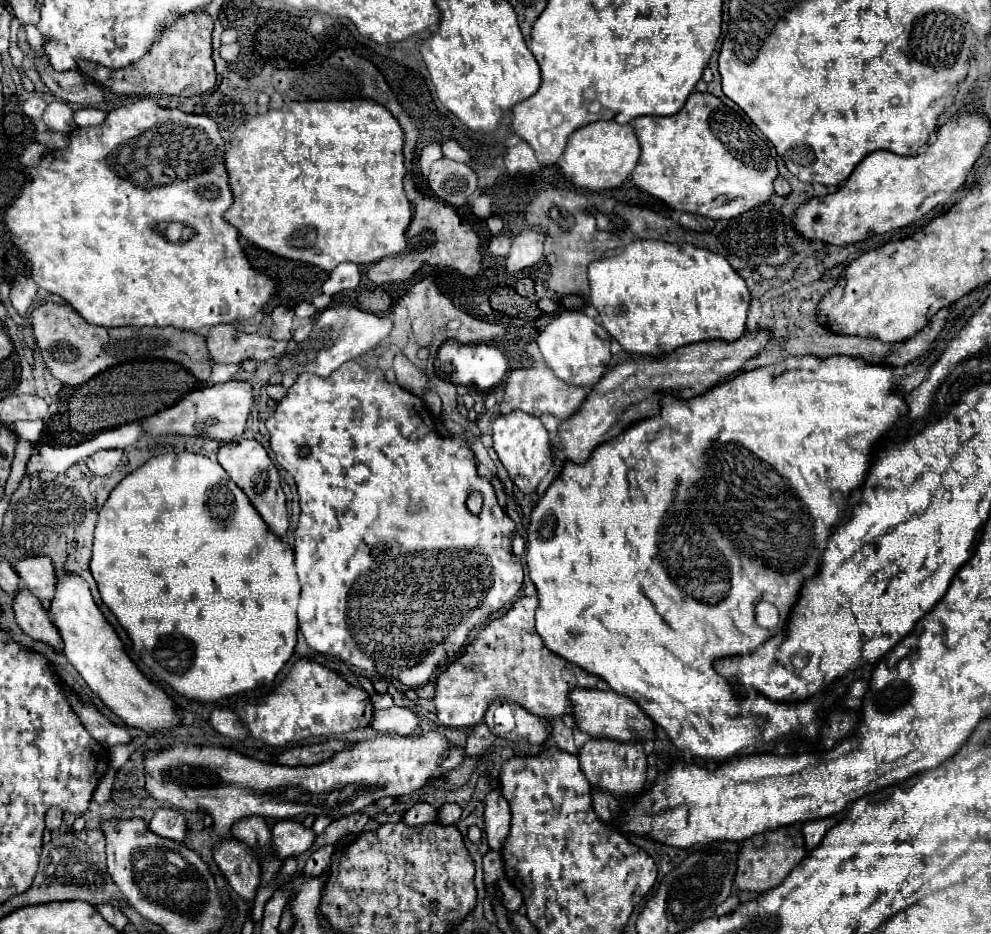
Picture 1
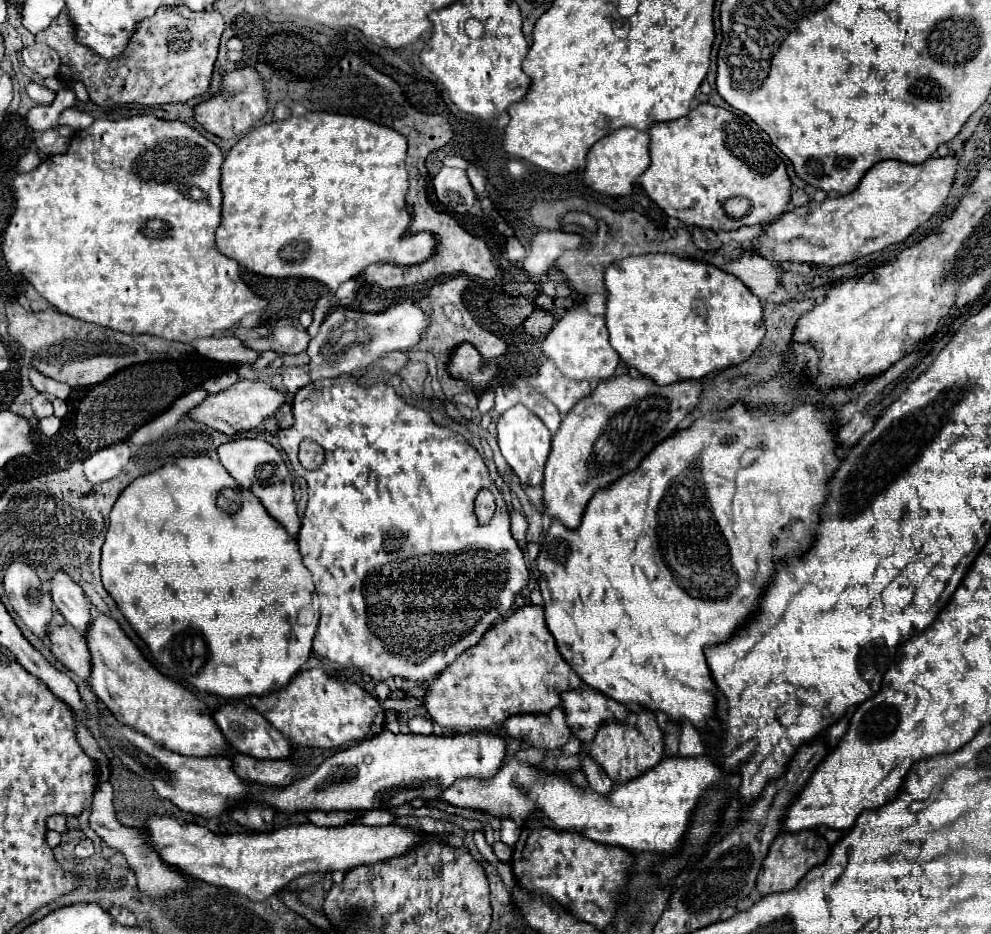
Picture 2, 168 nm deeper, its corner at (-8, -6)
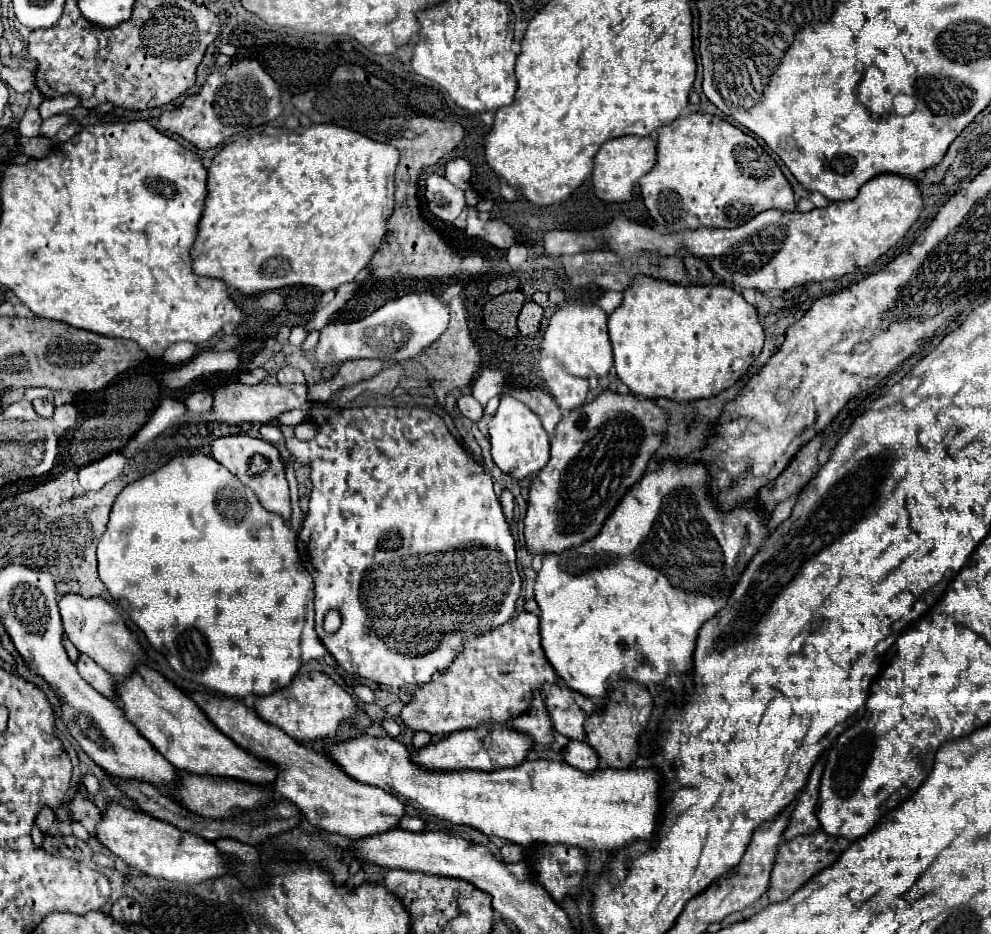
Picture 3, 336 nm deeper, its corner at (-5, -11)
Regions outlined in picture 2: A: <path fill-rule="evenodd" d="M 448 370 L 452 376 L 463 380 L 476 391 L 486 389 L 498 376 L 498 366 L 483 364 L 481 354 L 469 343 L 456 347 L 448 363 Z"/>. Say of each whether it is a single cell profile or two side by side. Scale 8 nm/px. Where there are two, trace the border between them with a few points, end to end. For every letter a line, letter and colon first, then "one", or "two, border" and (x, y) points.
A: one

